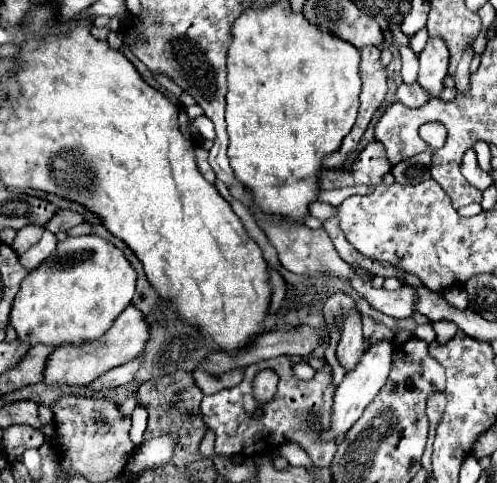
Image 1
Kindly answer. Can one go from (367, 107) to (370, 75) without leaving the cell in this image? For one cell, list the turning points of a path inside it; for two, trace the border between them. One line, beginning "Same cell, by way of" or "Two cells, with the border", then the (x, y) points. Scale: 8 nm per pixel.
Same cell, by way of (367, 91)

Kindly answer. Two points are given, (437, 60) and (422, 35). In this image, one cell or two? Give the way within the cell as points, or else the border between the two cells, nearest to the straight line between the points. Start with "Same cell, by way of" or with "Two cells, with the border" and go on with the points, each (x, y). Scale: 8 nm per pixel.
Two cells, with the border (418, 56), (419, 53), (421, 53), (421, 51), (425, 49), (425, 45), (427, 45), (427, 41), (430, 38)

